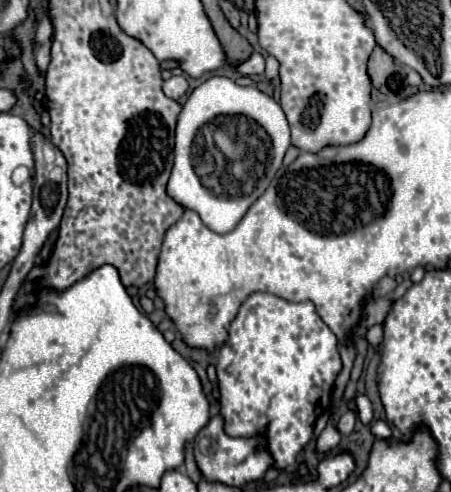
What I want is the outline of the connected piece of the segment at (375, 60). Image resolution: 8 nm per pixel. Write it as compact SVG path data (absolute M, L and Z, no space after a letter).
M374 47L374 53L368 61L368 73L370 73L376 89L380 89L382 93L388 93L390 91L386 85L388 77L392 73L400 73L400 71L402 71L402 65L392 55L388 55L382 47Z

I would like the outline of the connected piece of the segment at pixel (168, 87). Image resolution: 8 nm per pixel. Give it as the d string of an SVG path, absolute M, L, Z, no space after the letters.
M174 75L174 77L170 77L170 79L164 81L162 91L170 99L180 99L188 91L188 81L184 79L184 75Z

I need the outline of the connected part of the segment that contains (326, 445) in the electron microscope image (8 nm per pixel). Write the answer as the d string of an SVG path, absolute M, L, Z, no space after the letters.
M328 425L328 429L324 429L320 433L320 437L316 439L316 447L318 451L328 451L332 447L336 447L340 443L340 431L334 425Z

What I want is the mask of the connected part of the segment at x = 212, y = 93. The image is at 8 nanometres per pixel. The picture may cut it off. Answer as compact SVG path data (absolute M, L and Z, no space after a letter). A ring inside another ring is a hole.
M214 75L188 95L178 115L168 195L186 209L194 209L212 231L228 233L266 191L274 173L280 169L288 147L290 127L274 97L262 93L258 87L242 87L224 75ZM216 131L226 133L230 153L224 153L216 145ZM244 147L248 151L248 159L238 155ZM226 161L230 167L224 167ZM240 173L248 173L248 177L242 179L238 177Z

